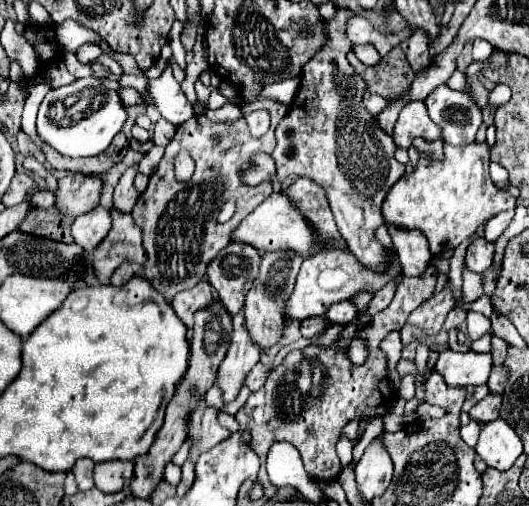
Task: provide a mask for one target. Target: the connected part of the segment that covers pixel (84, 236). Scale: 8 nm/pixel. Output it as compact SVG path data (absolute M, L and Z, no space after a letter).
M101 206L93 208L83 216L77 216L71 224L71 234L75 242L87 252L91 252L107 236L109 230L111 230L111 214Z

